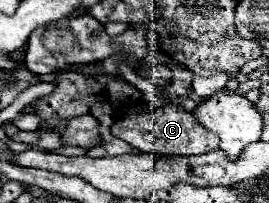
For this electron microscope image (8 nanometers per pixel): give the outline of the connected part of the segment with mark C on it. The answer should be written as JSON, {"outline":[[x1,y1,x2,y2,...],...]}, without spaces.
{"outline":[[168,104,161,108,152,108,145,114,123,116,113,124,113,136,129,142,133,148,139,148,149,154,161,156,199,156,219,148,219,136,211,130,203,130,203,124,182,106]]}

